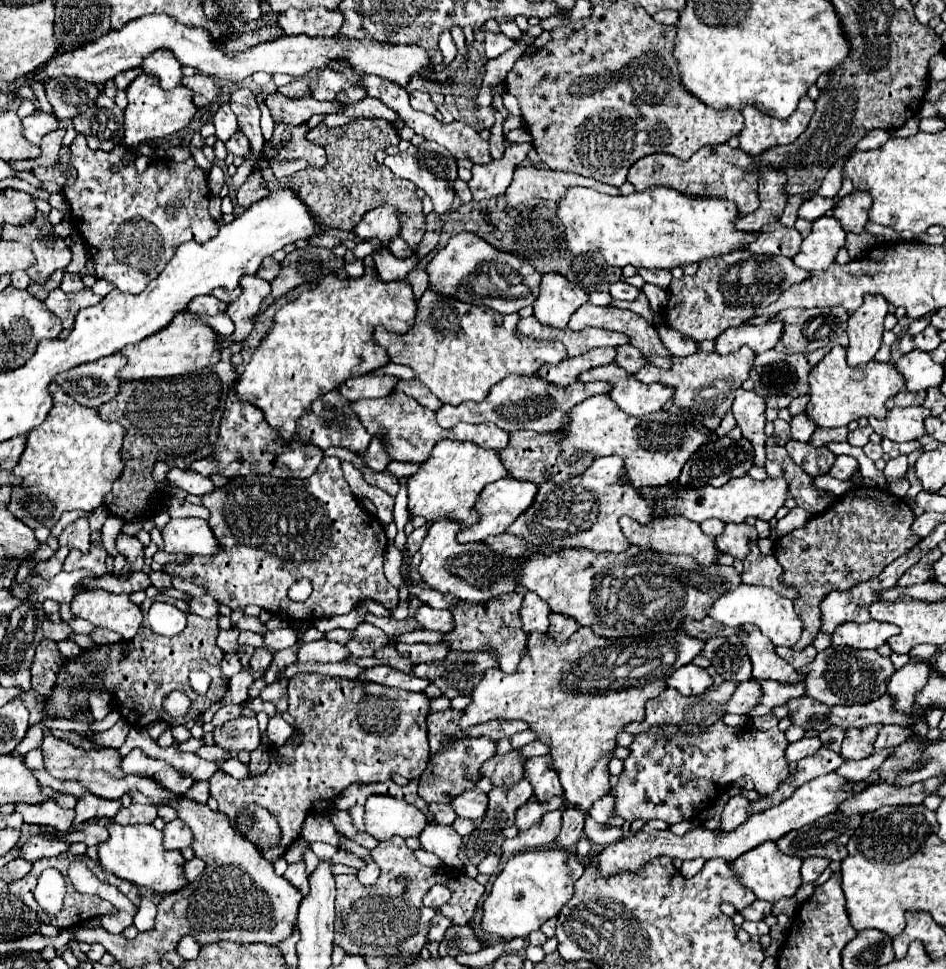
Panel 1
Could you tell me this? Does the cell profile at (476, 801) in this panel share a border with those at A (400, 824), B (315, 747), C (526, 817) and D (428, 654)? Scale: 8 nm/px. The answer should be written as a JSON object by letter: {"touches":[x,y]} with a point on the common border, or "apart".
{"A":"apart","B":"apart","C":"apart","D":"apart"}

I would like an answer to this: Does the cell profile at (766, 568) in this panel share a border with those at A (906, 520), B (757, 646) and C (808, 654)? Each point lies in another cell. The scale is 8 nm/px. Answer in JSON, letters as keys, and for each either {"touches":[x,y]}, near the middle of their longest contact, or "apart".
{"A":{"touches":[781,581]},"B":"apart","C":"apart"}

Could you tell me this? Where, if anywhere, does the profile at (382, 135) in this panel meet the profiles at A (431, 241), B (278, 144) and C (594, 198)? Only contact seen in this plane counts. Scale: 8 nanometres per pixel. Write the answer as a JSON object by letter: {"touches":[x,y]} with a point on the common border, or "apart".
{"A":{"touches":[420,242]},"B":{"touches":[321,146]},"C":"apart"}

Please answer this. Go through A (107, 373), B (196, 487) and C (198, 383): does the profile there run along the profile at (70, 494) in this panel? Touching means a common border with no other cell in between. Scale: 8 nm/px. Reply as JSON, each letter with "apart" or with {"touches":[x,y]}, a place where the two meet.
{"A":{"touches":[71,397]},"B":"apart","C":{"touches":[120,450]}}

